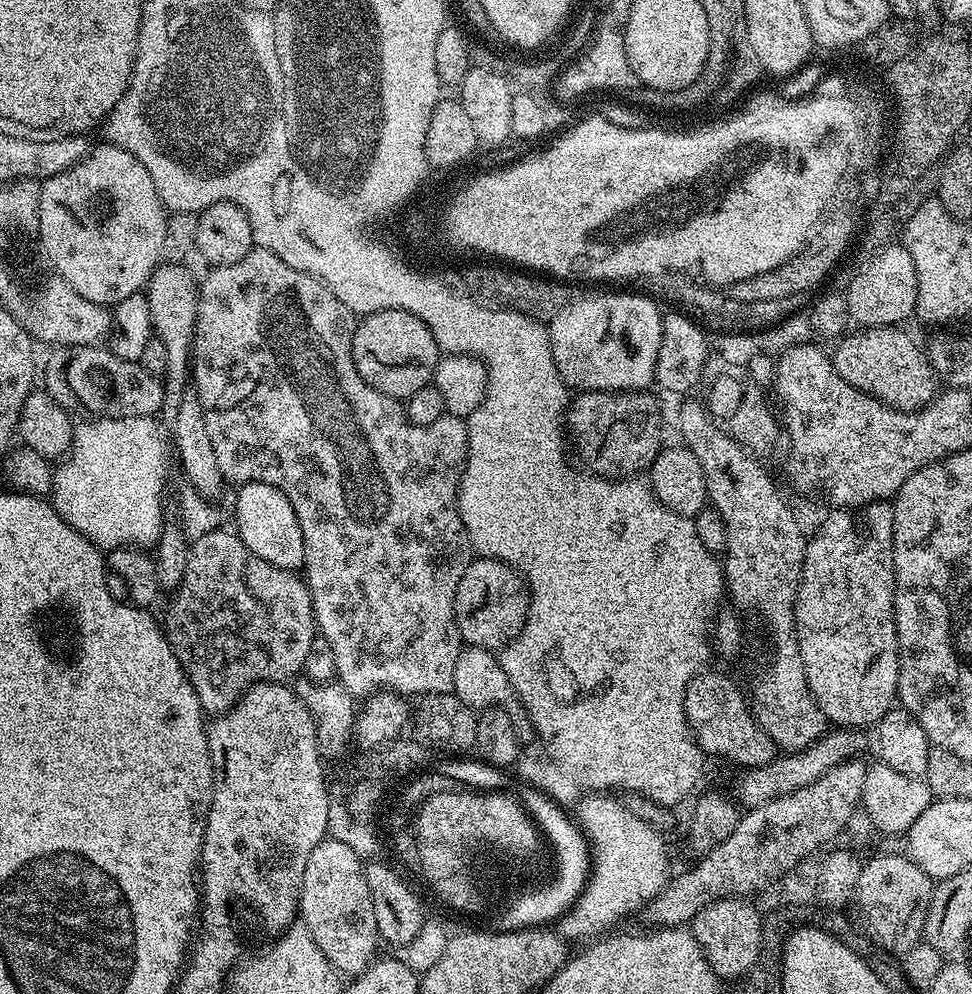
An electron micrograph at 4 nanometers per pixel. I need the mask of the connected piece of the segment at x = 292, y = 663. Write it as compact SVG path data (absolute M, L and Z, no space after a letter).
M213 530L195 537L188 545L188 557L186 558L186 574L182 574L182 582L175 592L171 593L168 604L168 613L162 616L162 627L165 636L170 642L170 650L174 650L174 658L182 666L182 670L188 676L188 681L194 686L198 694L200 704L209 717L215 718L222 712L228 712L237 700L252 687L253 684L282 684L291 681L291 676L296 676L304 668L308 655L312 652L316 640L318 644L318 629L316 626L316 611L312 605L312 595L308 589L303 575L291 572L285 568L270 566L263 558L258 558L243 542L235 531Z

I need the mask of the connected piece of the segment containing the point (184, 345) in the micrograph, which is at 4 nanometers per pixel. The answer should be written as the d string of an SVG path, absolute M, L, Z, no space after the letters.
M161 263L152 271L146 285L146 295L150 302L150 318L155 337L166 346L166 370L164 381L164 406L162 416L171 422L178 414L182 394L190 391L190 369L194 364L194 341L196 320L200 316L200 294L198 280L184 264Z

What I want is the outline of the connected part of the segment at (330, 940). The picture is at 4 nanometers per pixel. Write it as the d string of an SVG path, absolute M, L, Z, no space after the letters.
M326 838L318 846L314 846L314 854L310 854L310 862L306 862L306 874L300 895L298 916L310 930L318 950L322 950L322 954L337 973L349 972L349 977L352 978L368 971L369 964L373 963L377 955L376 944L381 943L378 922L374 918L374 902L370 902L370 890L364 877L365 867L365 861L360 860L345 843Z

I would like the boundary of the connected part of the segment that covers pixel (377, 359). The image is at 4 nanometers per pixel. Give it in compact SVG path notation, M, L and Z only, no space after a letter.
M402 310L369 312L357 323L352 339L352 357L358 374L374 390L401 402L433 383L441 355L430 329L414 314Z

